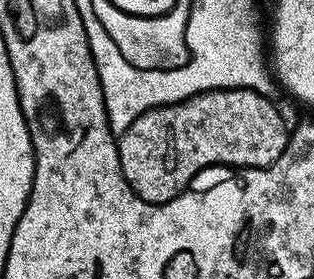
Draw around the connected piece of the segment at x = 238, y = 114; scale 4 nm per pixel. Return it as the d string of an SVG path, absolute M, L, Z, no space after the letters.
M213 89L187 101L144 111L117 138L124 179L140 199L163 205L183 196L186 181L209 165L262 169L276 163L291 130L271 98L251 89Z

